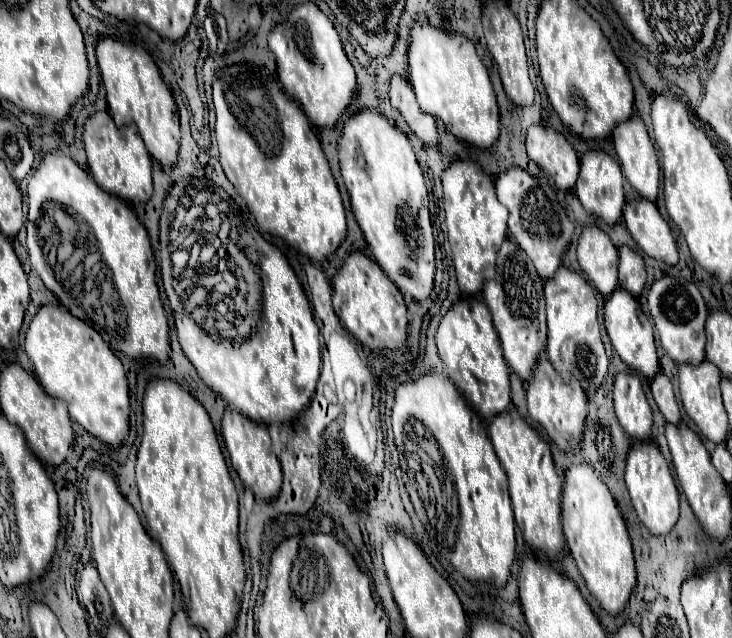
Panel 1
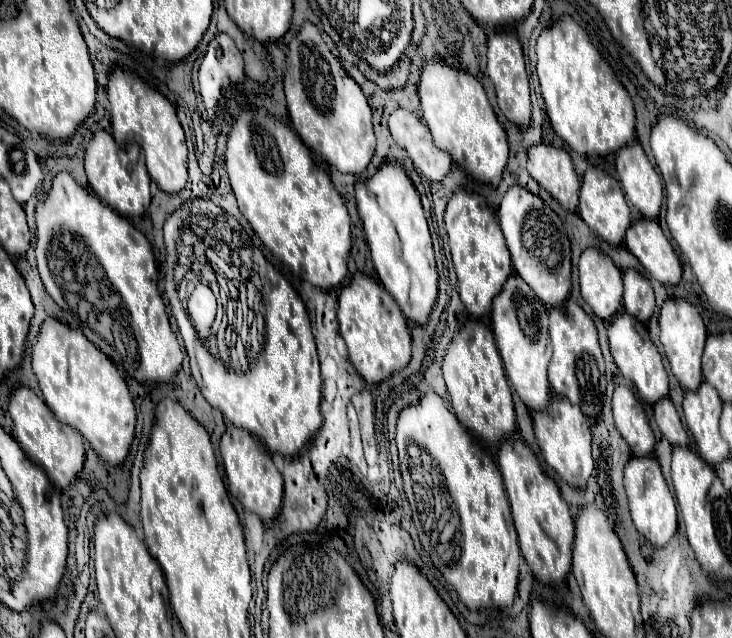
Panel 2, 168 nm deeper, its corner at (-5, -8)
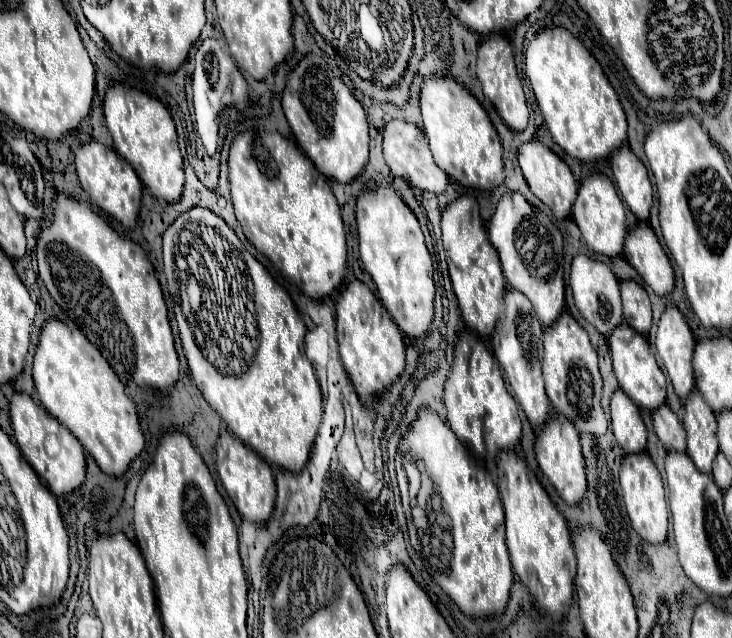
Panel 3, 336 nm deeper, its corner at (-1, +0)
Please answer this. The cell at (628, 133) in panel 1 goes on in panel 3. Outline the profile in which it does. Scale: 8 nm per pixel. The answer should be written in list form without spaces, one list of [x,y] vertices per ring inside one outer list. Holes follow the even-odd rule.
[[[622,146],[612,154],[612,172],[622,202],[634,212],[638,220],[646,222],[654,200],[646,166],[632,154],[628,146]]]

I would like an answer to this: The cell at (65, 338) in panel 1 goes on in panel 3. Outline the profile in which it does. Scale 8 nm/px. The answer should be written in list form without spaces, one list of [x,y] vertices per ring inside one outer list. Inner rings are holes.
[[[48,320],[40,334],[32,372],[42,408],[78,438],[102,472],[122,476],[144,448],[144,434],[134,402],[98,348],[78,328]]]

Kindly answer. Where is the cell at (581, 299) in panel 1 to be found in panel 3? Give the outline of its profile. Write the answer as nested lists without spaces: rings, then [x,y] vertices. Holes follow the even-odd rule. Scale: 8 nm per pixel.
[[[564,312],[550,328],[544,330],[542,370],[546,394],[554,410],[568,418],[574,424],[574,428],[578,428],[578,434],[602,436],[608,428],[608,422],[604,418],[604,410],[600,404],[602,378],[598,372],[598,354],[592,348],[586,330],[568,312]]]

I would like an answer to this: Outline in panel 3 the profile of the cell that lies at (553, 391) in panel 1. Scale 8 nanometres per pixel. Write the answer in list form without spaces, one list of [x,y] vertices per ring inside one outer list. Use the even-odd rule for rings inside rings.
[[[552,416],[548,424],[544,424],[544,428],[538,432],[534,450],[536,450],[536,462],[542,474],[554,486],[558,496],[568,506],[582,504],[584,494],[586,494],[586,468],[584,468],[584,456],[580,450],[580,438],[574,424],[566,420],[564,416]]]

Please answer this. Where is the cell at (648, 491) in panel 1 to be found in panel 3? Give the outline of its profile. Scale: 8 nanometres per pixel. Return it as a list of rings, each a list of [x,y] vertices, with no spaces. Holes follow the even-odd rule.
[[[646,452],[624,456],[622,470],[620,470],[620,486],[622,486],[622,498],[626,504],[628,518],[632,522],[632,528],[638,532],[638,536],[650,544],[664,542],[666,530],[668,530],[668,504],[666,504],[666,496],[664,496],[662,478],[660,478],[652,458]]]

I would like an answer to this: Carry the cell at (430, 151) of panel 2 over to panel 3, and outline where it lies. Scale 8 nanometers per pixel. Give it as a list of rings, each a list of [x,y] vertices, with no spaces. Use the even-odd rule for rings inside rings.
[[[392,120],[386,124],[386,128],[384,128],[384,158],[386,158],[390,172],[394,176],[404,178],[412,188],[432,192],[438,196],[438,194],[444,194],[444,190],[450,182],[448,176],[440,168],[436,168],[430,148],[428,148],[428,140],[416,124],[410,124],[404,120]]]

